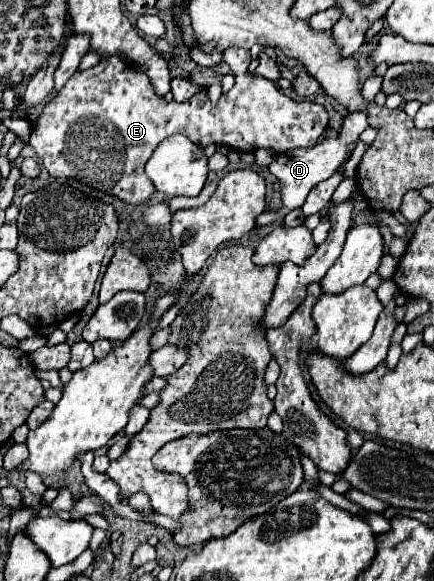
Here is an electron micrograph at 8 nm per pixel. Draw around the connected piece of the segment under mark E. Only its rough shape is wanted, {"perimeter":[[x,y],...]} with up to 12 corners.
{"perimeter":[[103,57],[45,103],[29,143],[51,177],[125,203],[181,133],[241,153],[311,147],[327,111],[251,77],[165,103]]}

